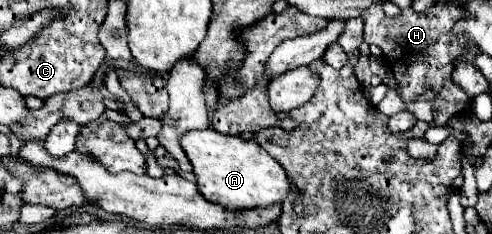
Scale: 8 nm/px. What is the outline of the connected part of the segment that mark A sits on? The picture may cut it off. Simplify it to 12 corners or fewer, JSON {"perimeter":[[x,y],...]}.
{"perimeter":[[183,135],[199,191],[225,211],[281,205],[299,189],[253,139]]}

